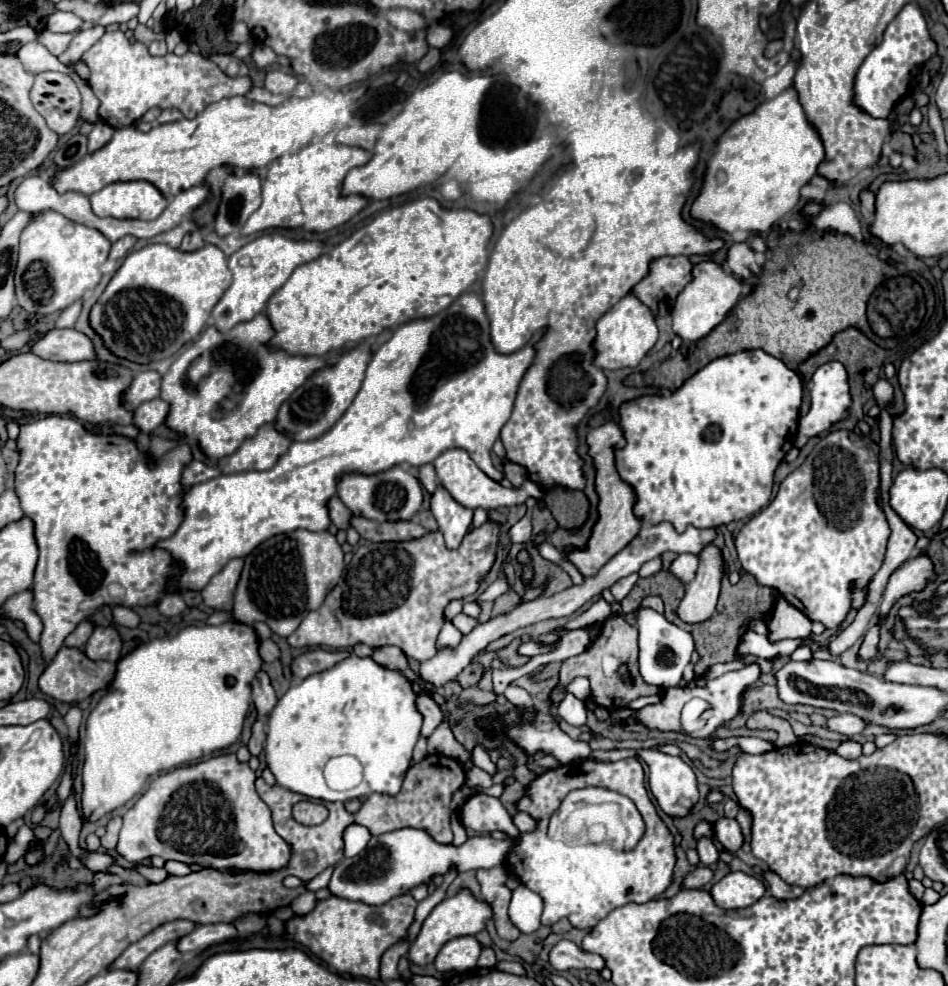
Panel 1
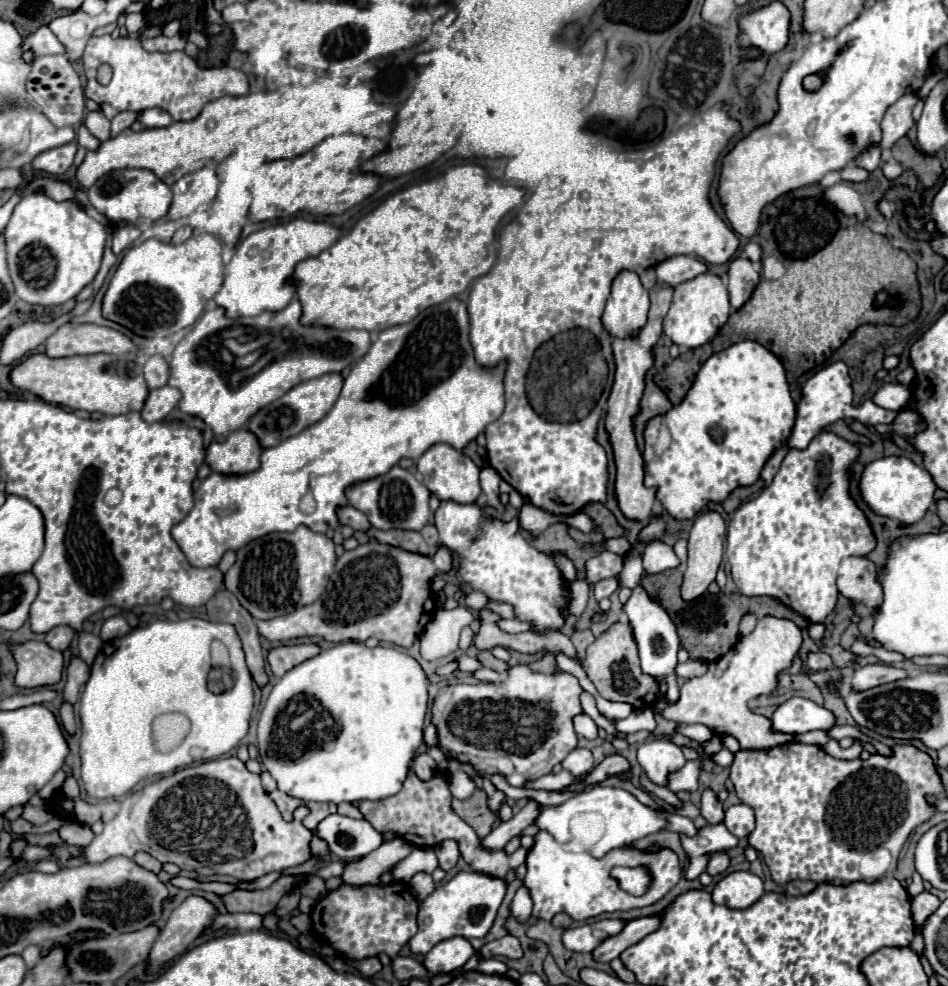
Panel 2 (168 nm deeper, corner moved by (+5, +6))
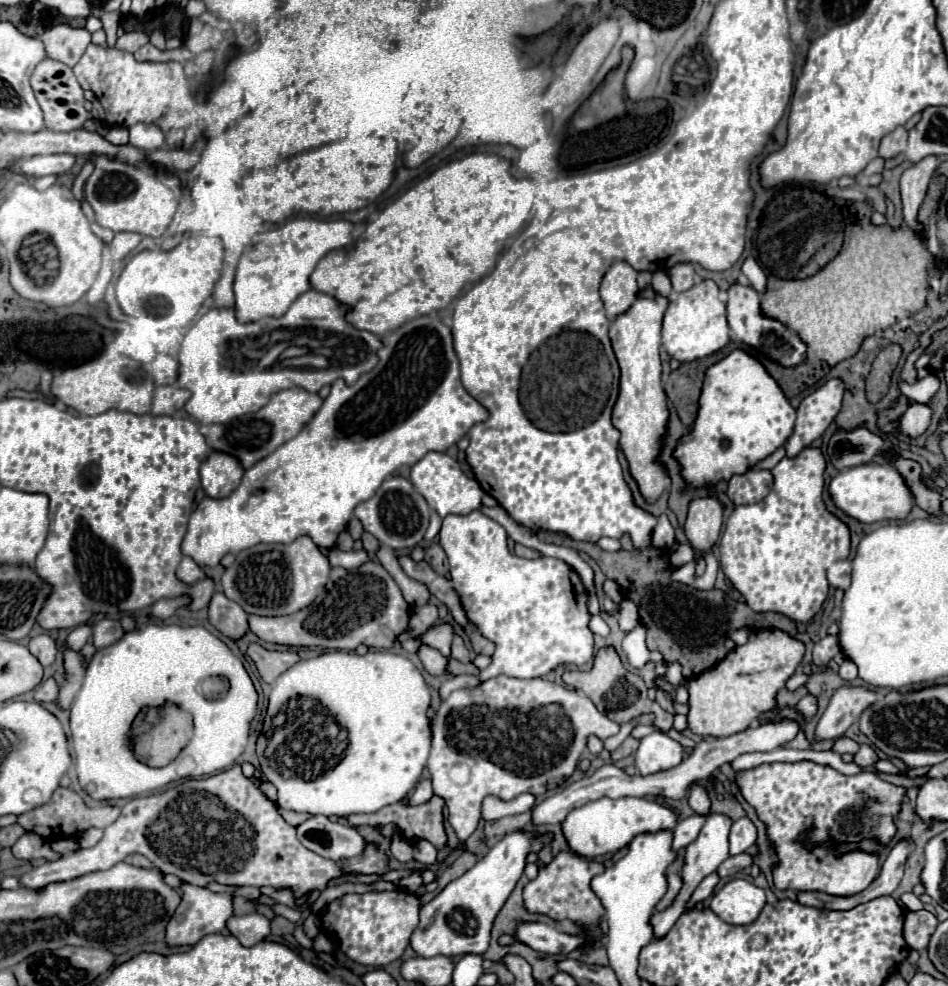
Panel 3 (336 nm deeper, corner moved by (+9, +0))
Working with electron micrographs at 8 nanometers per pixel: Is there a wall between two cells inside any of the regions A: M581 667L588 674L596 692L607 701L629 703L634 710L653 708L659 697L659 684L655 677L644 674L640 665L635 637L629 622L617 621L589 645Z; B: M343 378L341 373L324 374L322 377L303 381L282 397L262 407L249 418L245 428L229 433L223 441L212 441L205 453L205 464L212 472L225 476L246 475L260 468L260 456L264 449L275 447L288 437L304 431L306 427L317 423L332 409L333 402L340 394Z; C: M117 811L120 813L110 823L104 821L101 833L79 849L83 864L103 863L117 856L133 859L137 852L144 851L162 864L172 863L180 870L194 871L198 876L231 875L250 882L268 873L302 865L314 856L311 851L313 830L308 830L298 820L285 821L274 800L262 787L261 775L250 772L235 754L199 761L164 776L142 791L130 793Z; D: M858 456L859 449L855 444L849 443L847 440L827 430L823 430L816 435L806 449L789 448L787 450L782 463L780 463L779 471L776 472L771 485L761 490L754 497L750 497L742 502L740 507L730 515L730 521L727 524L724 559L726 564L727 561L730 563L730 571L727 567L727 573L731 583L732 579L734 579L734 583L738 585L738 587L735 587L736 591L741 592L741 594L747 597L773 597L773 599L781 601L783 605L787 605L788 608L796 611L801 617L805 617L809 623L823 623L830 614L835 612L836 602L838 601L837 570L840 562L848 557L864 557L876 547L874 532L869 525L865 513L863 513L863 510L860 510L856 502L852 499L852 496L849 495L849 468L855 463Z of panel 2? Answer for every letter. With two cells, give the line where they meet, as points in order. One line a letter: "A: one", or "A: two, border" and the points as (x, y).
A: one
B: two, border (244, 429), (255, 437), (262, 450)
C: one
D: one

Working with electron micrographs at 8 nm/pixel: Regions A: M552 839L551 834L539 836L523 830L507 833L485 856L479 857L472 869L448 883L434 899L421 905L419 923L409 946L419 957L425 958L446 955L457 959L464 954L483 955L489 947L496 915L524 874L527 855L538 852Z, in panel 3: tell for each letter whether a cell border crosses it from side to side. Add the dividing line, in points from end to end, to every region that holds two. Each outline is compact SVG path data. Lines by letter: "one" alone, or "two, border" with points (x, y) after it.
A: one

